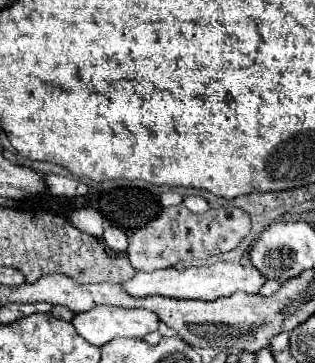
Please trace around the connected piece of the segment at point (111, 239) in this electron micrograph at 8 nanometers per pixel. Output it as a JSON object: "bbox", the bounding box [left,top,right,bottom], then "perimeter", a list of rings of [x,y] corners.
{"bbox":[104,226,128,252],"perimeter":[[[108,226],[104,230],[104,244],[116,252],[126,252],[128,248],[128,236],[120,230],[120,228],[114,228],[114,226]]]}

